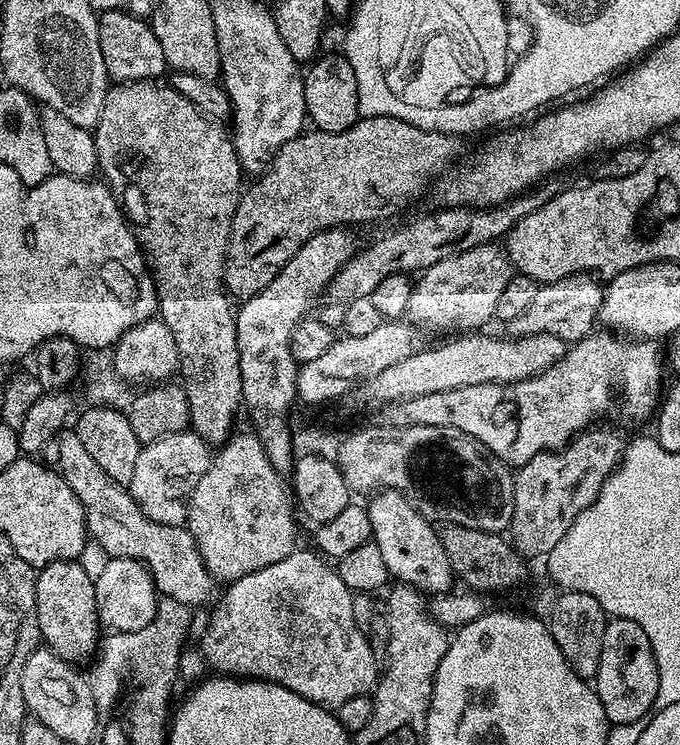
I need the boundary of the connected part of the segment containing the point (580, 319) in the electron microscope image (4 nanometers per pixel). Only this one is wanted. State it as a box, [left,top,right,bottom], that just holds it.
[506,274,605,342]

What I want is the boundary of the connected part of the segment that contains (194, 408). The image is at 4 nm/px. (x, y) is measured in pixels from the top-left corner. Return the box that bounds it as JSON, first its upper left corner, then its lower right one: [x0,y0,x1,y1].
[94,79,243,446]

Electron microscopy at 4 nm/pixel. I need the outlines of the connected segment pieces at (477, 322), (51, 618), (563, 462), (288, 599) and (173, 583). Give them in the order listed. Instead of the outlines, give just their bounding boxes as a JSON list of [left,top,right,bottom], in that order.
[[407,243,514,334],[36,560,102,666],[510,426,626,557],[198,550,378,710],[58,431,218,610]]

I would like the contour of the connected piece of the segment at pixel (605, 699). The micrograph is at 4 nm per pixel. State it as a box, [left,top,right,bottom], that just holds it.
[594,619,658,725]

